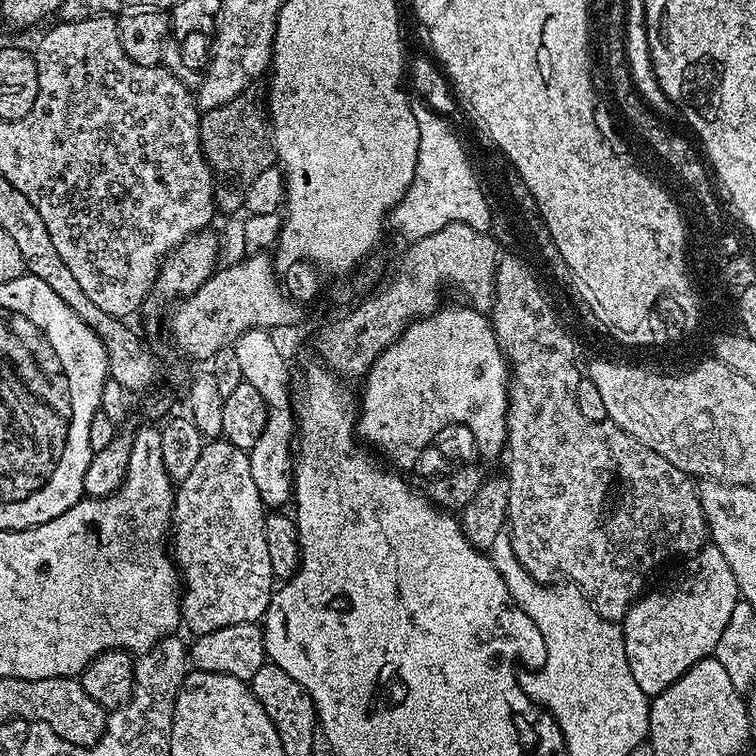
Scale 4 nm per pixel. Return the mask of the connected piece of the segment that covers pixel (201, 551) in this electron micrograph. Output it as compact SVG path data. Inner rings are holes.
M219 438L205 443L202 454L190 470L190 474L185 480L179 481L178 491L176 492L176 507L174 509L174 546L180 550L176 554L179 567L182 569L182 616L193 628L193 633L203 634L213 632L226 626L238 626L239 624L254 624L263 621L264 612L268 609L268 603L274 591L274 577L272 575L270 555L267 549L267 538L265 528L266 506L258 494L258 486L254 486L254 478L250 478L250 462L245 449L234 446L228 440Z

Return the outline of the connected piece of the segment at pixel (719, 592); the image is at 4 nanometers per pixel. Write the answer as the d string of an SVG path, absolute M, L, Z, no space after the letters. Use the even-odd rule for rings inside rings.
M711 542L705 544L692 564L692 573L677 588L641 595L624 613L622 631L630 674L649 698L668 688L691 664L715 653L718 638L722 638L734 606L742 599L734 570L722 558L722 550Z

